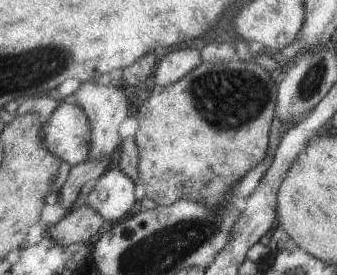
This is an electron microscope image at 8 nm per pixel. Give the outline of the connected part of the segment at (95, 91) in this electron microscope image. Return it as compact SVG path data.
M87 81L71 95L75 97L75 104L79 105L87 115L90 126L90 158L87 161L96 161L103 157L115 155L120 146L119 126L130 116L127 94L114 85L99 85L95 81Z

